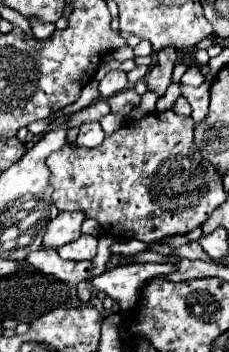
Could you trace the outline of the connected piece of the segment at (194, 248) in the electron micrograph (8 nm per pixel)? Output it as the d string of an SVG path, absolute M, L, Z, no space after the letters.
M196 241L186 243L186 245L178 247L178 249L174 249L172 255L180 255L180 257L184 257L184 259L200 259L200 261L208 261L208 255L200 249L200 245L198 245Z

